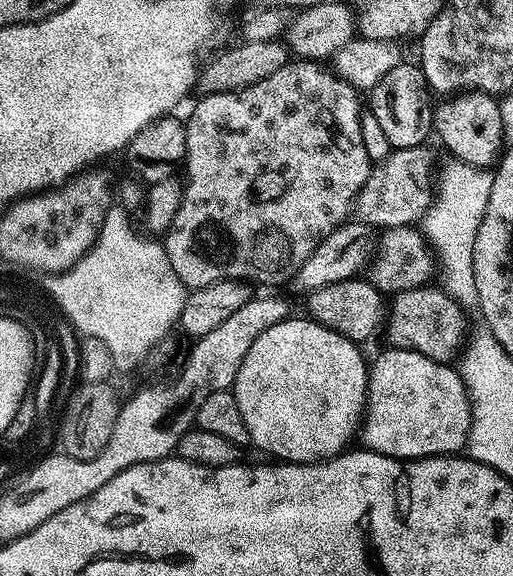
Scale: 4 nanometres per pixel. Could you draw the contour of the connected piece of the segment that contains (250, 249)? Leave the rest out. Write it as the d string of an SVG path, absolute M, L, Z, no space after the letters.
M289 60L278 72L273 72L273 76L265 76L261 84L253 84L249 88L235 92L204 95L192 108L191 119L186 119L185 122L187 178L185 177L183 187L183 199L181 208L177 208L177 216L173 216L173 224L167 229L165 235L165 241L167 241L165 249L169 256L169 264L173 264L173 272L177 272L183 285L192 291L227 279L242 279L251 284L264 282L267 286L279 286L282 282L283 285L290 283L297 268L301 268L301 264L305 264L305 260L313 256L313 248L317 248L330 233L348 221L355 197L369 179L373 163L365 152L364 141L361 140L360 95L355 87L341 80L338 74L322 70L321 67L323 66L318 61Z

